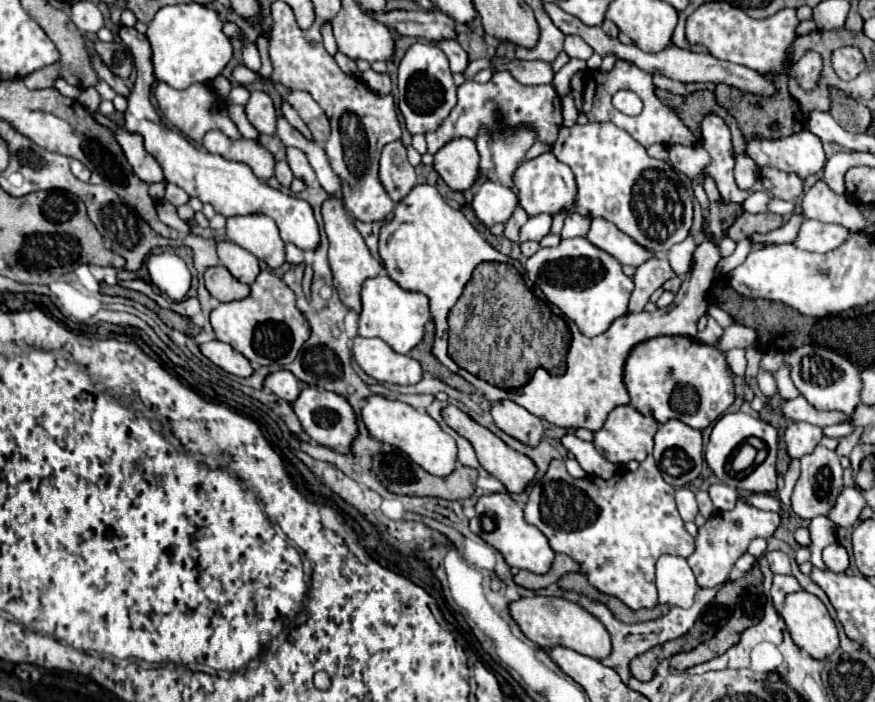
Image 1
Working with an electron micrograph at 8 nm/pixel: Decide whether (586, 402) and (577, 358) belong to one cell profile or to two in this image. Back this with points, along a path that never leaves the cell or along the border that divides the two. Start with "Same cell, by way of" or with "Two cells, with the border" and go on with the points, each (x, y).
Same cell, by way of (582, 380)

